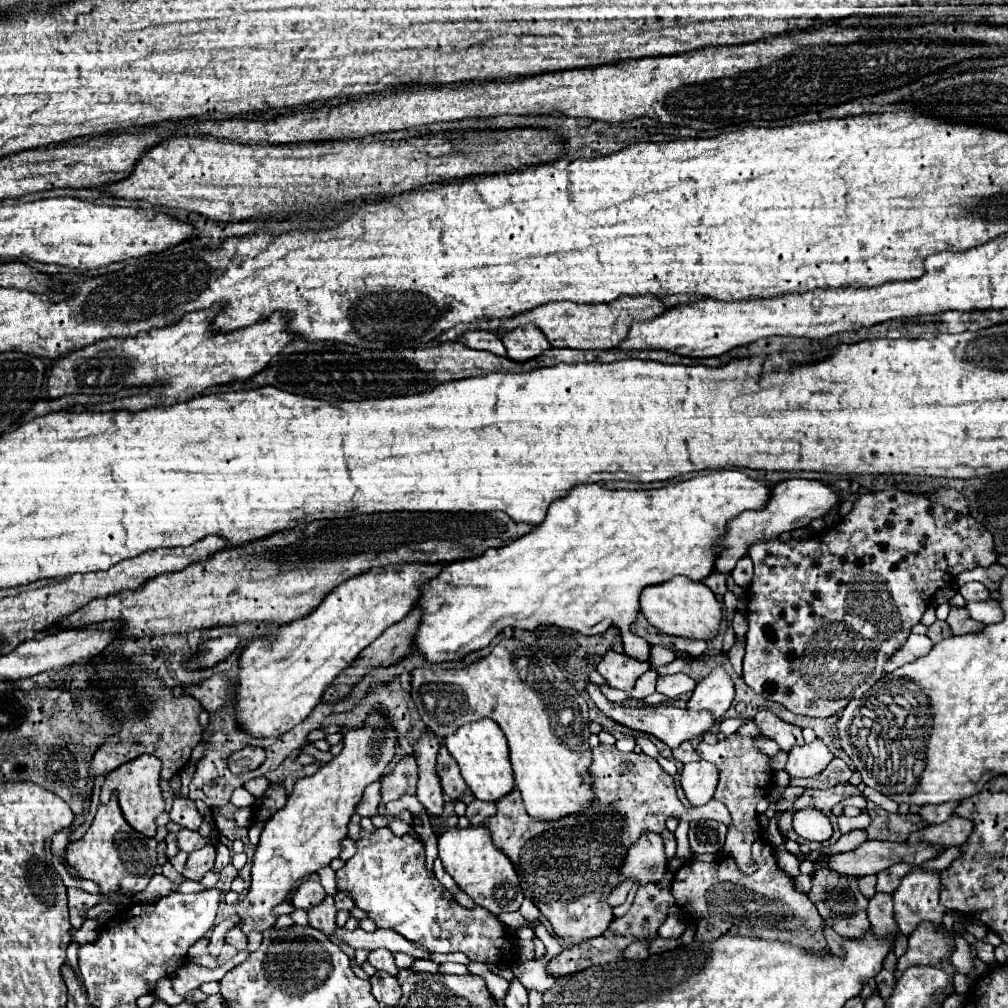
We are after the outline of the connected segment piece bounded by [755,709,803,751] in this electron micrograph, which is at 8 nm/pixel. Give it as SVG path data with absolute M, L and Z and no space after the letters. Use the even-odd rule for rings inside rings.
M761 709L755 715L755 723L759 725L761 733L773 741L777 741L777 745L783 751L791 751L793 745L803 745L803 735L801 735L801 727L791 725L783 719L779 719L773 711L769 709Z

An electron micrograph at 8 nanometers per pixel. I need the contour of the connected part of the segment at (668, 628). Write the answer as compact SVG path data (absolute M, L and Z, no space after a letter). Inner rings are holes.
M683 575L661 585L645 587L641 591L641 613L659 631L685 639L713 639L721 623L721 603L711 595L711 589L705 583L695 583Z

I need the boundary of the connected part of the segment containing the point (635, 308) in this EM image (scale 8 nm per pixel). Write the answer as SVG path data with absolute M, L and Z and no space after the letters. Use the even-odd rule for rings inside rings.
M639 295L639 297L619 297L611 303L597 303L597 305L581 305L581 303L571 303L571 301L553 301L539 305L527 313L515 315L507 319L507 323L501 327L503 329L513 329L519 325L533 323L539 327L549 343L553 347L571 347L571 349L617 349L621 341L627 339L629 327L633 321L651 321L657 315L665 313L667 307L663 301L659 301L653 295Z

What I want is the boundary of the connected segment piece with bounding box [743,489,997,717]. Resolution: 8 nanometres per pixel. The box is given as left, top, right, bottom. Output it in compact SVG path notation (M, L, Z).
M887 489L879 493L865 493L859 495L855 501L855 507L845 519L829 529L825 535L817 539L771 539L771 541L759 541L753 543L747 551L755 565L755 575L749 585L749 601L747 601L747 621L749 621L749 631L745 635L747 651L743 657L743 679L745 683L759 695L763 695L769 701L777 701L785 705L789 711L807 715L807 717L833 717L835 713L841 713L847 703L853 697L863 697L883 675L885 675L885 665L889 659L903 647L907 641L911 627L917 625L927 609L927 601L931 595L949 583L949 577L957 577L959 571L971 569L977 565L993 565L997 561L997 553L993 549L993 537L991 533L977 523L973 517L959 515L947 507L941 507L937 503L931 503L923 495L913 495L913 493L903 493L897 489Z

